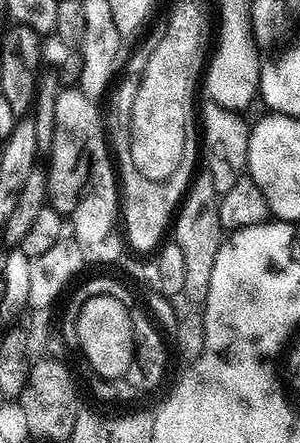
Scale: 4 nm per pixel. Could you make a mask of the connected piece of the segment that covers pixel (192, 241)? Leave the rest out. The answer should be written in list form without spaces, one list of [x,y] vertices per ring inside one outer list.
[[[198,173],[190,181],[175,215],[175,221],[172,223],[171,238],[183,251],[184,297],[190,303],[204,304],[207,300],[207,292],[211,292],[211,271],[215,268],[215,256],[219,256],[219,248],[223,241],[219,220],[219,196],[215,192],[215,184],[211,184],[209,174]]]

